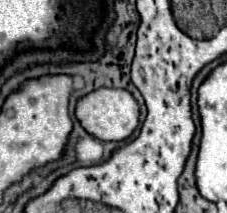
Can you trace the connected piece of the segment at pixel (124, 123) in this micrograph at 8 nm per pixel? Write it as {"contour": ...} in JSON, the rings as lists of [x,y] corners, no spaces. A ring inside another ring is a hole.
{"contour":[[[99,88],[99,90],[93,90],[91,94],[83,96],[77,102],[75,116],[81,122],[81,126],[89,134],[93,134],[95,138],[99,138],[103,142],[109,142],[109,140],[119,142],[119,140],[127,140],[135,132],[135,128],[139,124],[139,104],[133,98],[133,94],[127,92],[127,90]]]}

